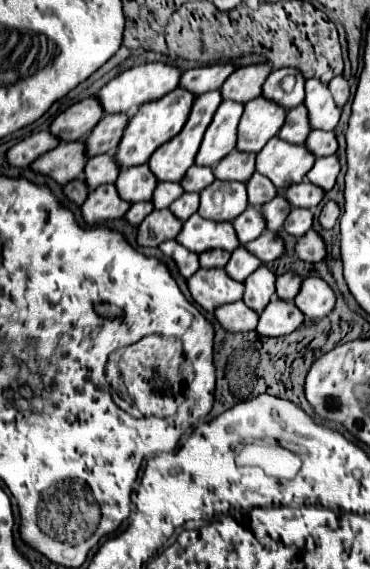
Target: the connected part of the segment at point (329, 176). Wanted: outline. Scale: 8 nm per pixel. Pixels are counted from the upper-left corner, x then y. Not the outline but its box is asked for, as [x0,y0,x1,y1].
[307,156,339,192]

